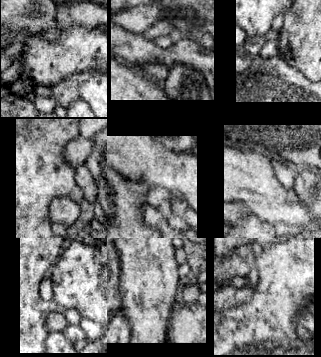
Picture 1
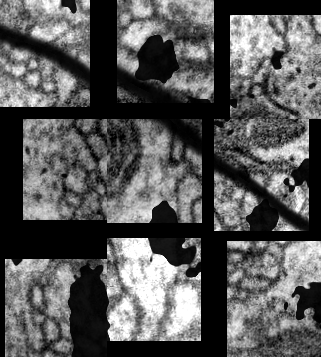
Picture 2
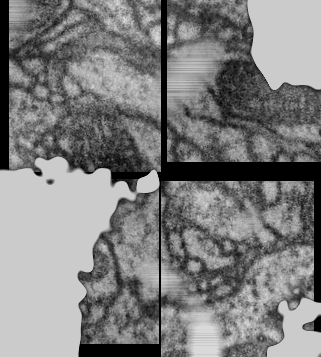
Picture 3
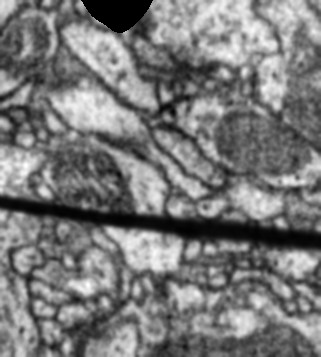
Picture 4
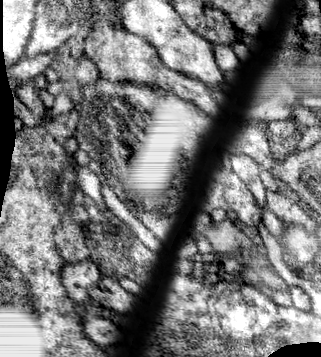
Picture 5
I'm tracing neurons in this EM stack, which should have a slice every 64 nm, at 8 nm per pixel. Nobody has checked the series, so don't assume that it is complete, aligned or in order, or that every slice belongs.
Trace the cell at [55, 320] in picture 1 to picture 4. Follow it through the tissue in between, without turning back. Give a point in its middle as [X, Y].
[43, 290]

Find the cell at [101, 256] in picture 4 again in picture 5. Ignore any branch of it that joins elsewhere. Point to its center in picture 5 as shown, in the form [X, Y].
[114, 296]

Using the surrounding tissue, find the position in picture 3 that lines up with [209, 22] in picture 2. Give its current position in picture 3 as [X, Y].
[212, 3]

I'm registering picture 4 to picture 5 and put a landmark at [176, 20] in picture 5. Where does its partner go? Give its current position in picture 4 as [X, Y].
[130, 57]

